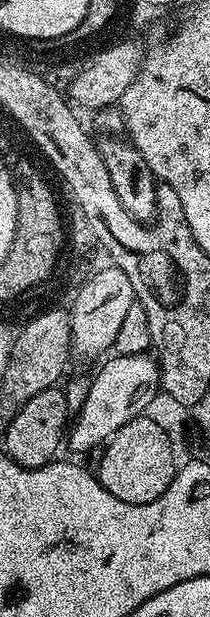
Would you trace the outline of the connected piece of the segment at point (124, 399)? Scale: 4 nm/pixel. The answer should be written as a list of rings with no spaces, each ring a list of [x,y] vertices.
[[[114,354],[112,358],[106,358],[100,364],[102,367],[92,376],[87,401],[68,428],[67,447],[73,451],[89,451],[92,447],[100,448],[108,443],[116,431],[127,425],[127,421],[146,414],[155,395],[159,393],[160,367],[150,354]]]

